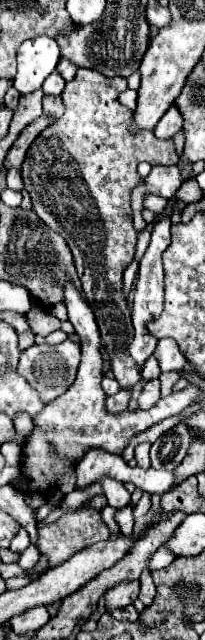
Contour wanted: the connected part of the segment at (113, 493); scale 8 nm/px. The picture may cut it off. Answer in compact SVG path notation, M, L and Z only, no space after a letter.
M102 479L100 485L104 489L104 495L106 495L110 507L122 509L122 507L126 507L130 503L130 493L126 491L126 487L120 481L116 481L116 479Z

